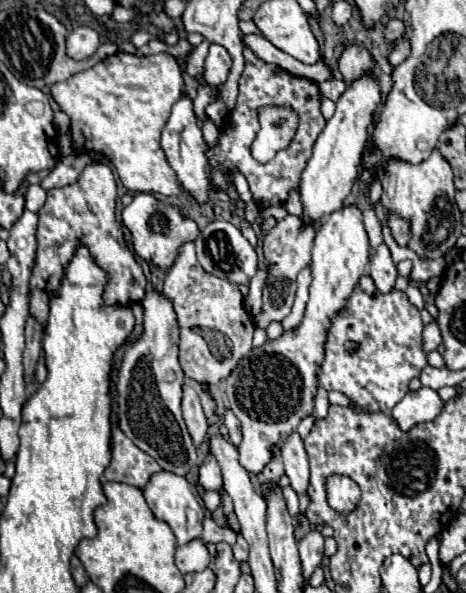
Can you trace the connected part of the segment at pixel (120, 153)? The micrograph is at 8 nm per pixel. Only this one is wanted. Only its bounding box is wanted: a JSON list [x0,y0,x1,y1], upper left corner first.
[51,51,185,195]

